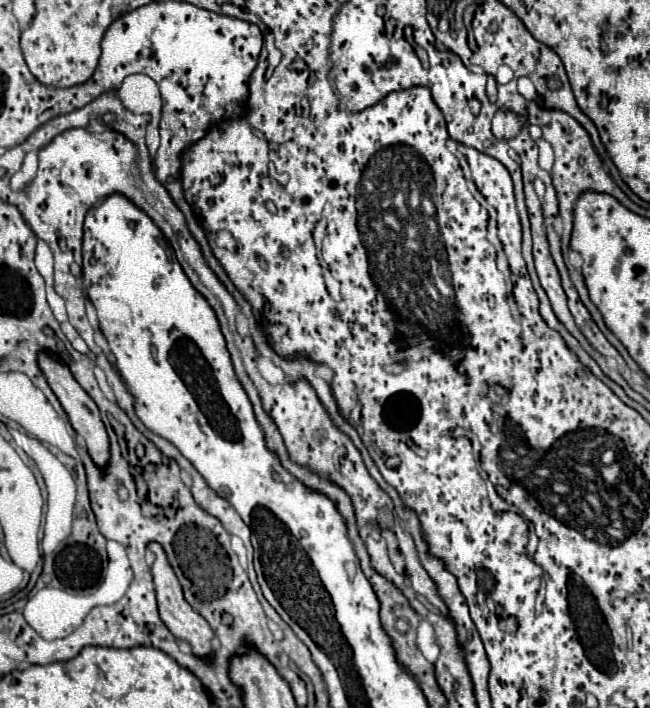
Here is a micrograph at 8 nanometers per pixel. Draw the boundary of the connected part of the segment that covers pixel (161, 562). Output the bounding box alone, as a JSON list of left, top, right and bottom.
[148,543,214,657]

